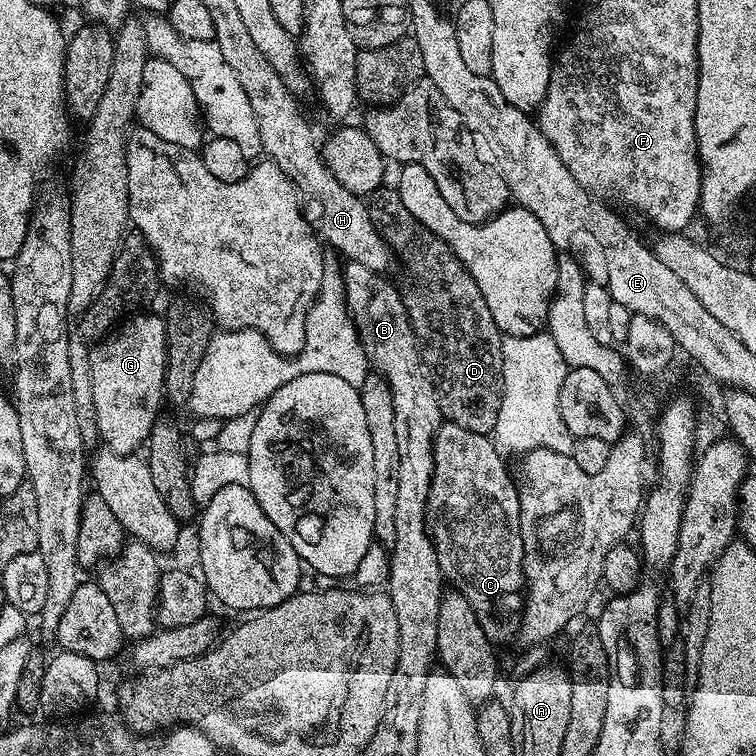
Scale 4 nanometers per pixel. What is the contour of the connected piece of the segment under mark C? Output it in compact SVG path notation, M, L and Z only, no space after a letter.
M441 423L432 442L432 481L428 491L428 535L436 547L445 581L464 595L489 640L499 642L517 635L517 620L524 607L524 547L520 533L520 491L491 439L457 424Z

